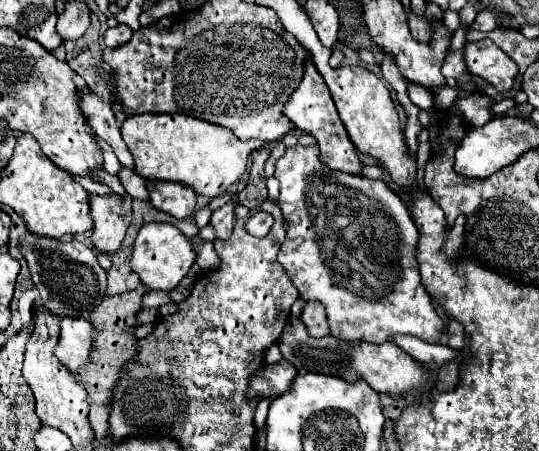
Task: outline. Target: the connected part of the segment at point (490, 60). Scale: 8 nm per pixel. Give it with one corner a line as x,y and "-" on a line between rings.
491,40
467,42
463,58
469,74
475,74
493,85
499,92
509,91
517,76
517,64

